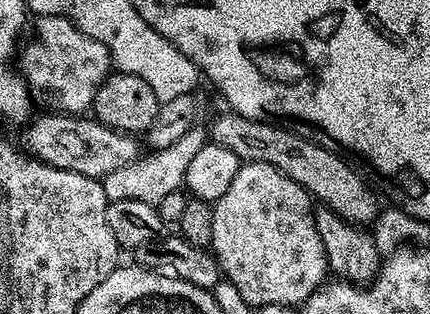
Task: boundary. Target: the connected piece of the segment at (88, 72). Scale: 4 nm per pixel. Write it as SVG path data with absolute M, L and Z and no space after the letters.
M39 16L36 23L34 41L20 52L21 75L31 89L43 88L59 113L85 113L93 105L100 85L111 75L109 50L63 16Z

